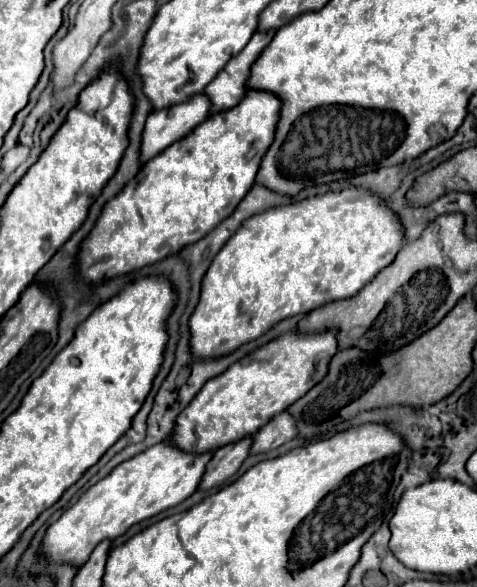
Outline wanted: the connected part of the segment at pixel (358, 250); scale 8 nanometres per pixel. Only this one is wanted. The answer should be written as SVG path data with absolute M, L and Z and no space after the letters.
M350 188L350 190L342 190L336 194L324 194L324 196L314 196L296 204L288 204L288 206L280 206L280 208L272 208L270 212L262 212L256 214L252 218L248 218L240 230L228 240L228 244L224 244L224 248L216 254L216 258L212 260L212 264L208 266L208 272L204 274L202 280L202 290L200 290L200 302L196 304L190 320L188 320L188 328L190 328L190 352L192 356L200 358L200 360L208 360L208 356L226 356L228 352L234 352L236 348L240 348L242 344L248 344L256 338L260 338L264 332L268 332L272 326L276 326L280 320L298 316L298 314L308 314L328 302L336 302L336 300L346 300L356 296L382 268L386 268L396 254L400 252L400 248L404 246L404 230L396 218L396 214L386 208L384 200L374 196L372 192L366 192L362 188Z

